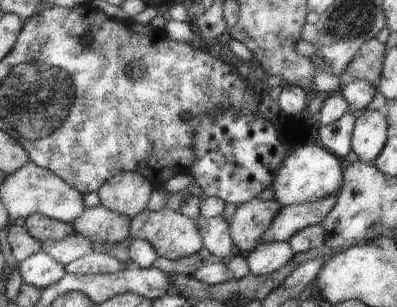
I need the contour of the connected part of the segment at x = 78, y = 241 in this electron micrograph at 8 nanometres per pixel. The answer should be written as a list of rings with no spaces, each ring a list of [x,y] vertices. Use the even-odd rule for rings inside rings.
[[[70,233],[62,240],[45,240],[42,250],[53,255],[59,263],[66,266],[69,262],[90,254],[93,250],[93,242],[78,233]]]

